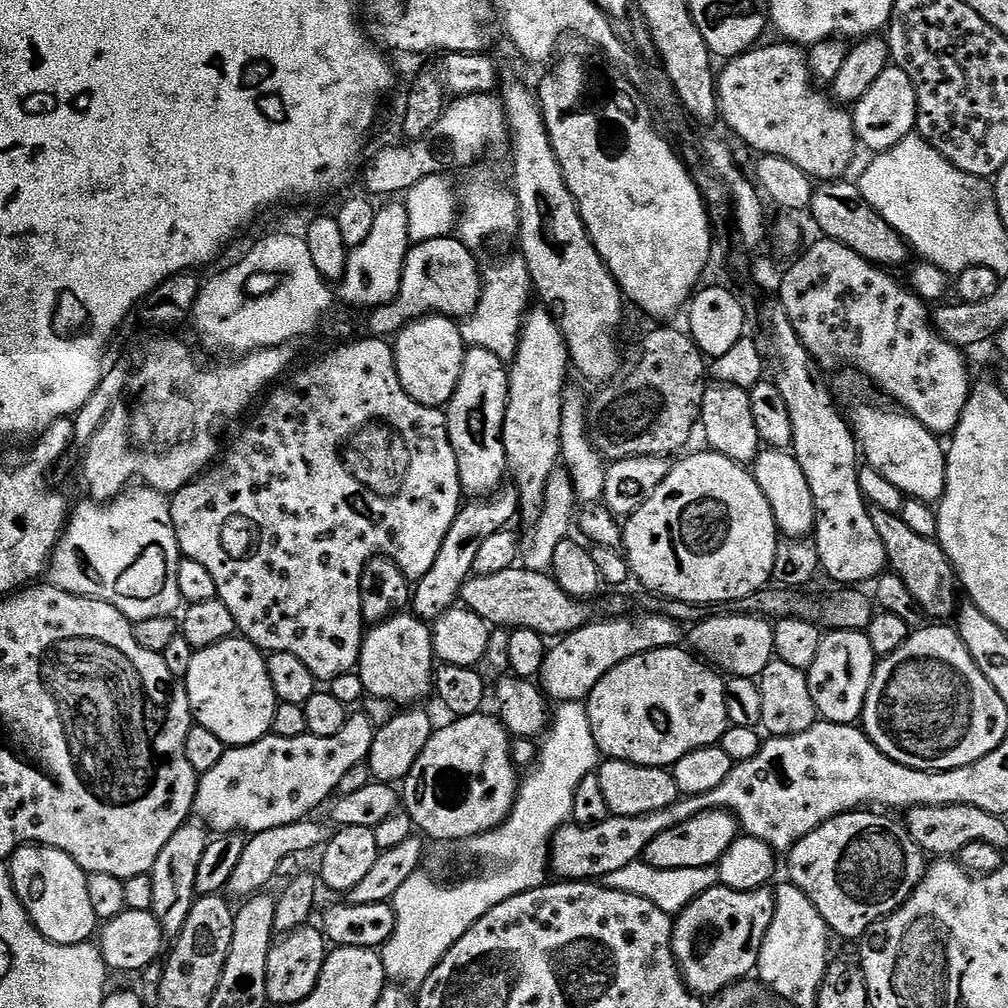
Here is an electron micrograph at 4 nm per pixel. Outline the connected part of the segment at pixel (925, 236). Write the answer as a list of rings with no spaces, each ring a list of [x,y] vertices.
[[[919,134],[902,138],[902,142],[890,146],[890,150],[875,153],[871,159],[858,179],[862,198],[904,239],[915,255],[917,252],[921,256],[919,259],[923,263],[938,266],[946,274],[959,274],[967,268],[1001,267],[996,257],[996,247],[1000,244],[996,231],[1002,228],[1000,211],[995,199],[988,198],[985,204],[980,204],[980,188],[976,185],[979,183],[973,177],[955,168]]]

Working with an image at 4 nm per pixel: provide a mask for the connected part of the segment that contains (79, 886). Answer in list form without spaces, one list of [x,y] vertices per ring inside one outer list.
[[[25,846],[19,848],[15,856],[11,857],[10,871],[12,887],[16,889],[16,897],[24,905],[24,911],[32,920],[33,926],[51,944],[87,944],[97,935],[98,921],[94,902],[90,900],[90,890],[88,889],[89,873],[85,872],[78,862],[74,862],[74,858],[70,854],[57,848]]]

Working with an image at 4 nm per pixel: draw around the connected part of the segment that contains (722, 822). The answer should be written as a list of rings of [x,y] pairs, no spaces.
[[[723,810],[701,812],[697,816],[692,816],[686,823],[679,824],[670,831],[659,835],[646,849],[642,860],[643,863],[648,863],[650,867],[657,868],[660,872],[688,872],[684,874],[694,874],[700,868],[719,865],[721,858],[726,854],[726,850],[730,850],[730,846],[736,841],[736,837],[741,835],[741,832],[742,829],[731,812]]]

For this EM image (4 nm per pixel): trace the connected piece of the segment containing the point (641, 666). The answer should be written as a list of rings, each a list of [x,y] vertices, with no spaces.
[[[663,648],[638,654],[610,670],[588,695],[586,707],[596,751],[609,760],[621,760],[647,768],[671,769],[686,754],[711,744],[719,745],[730,727],[726,710],[726,680],[691,651]]]

